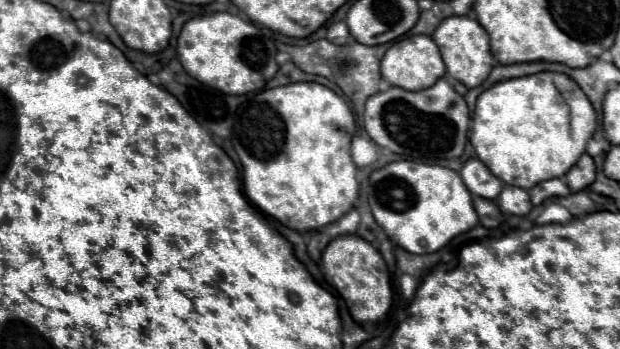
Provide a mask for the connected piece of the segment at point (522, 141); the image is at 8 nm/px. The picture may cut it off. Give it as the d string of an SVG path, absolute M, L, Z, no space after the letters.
M537 72L521 78L509 78L493 84L479 94L475 112L472 114L470 143L477 152L477 158L493 172L503 178L509 186L523 186L529 190L543 178L561 178L581 158L589 138L597 128L597 114L579 88L579 84L567 74L559 72Z

